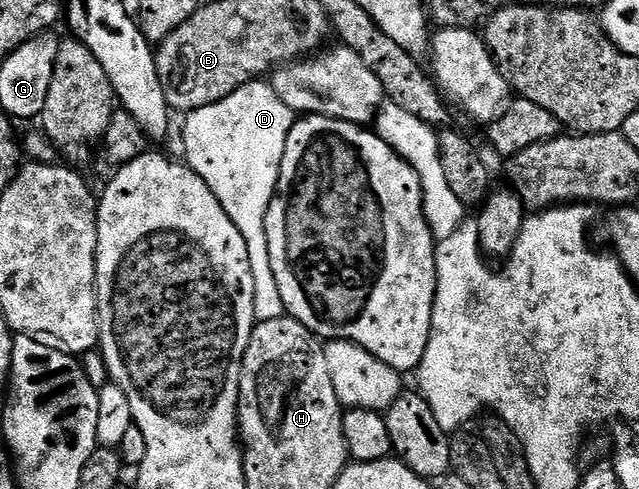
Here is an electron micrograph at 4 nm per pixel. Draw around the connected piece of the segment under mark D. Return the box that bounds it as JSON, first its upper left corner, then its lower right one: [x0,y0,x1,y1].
[184,80,295,322]

